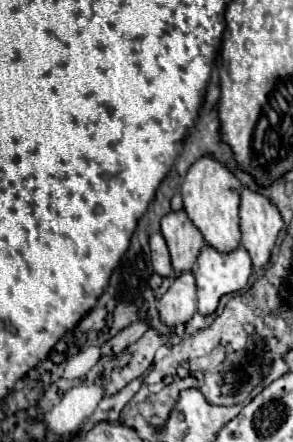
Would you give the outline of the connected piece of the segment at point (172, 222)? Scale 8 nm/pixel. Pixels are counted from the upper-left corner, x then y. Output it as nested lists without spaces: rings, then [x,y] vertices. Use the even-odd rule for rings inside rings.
[[[172,211],[166,217],[162,217],[162,235],[172,255],[174,275],[178,277],[180,273],[192,273],[196,259],[204,247],[204,237],[192,225],[188,215],[184,211]]]

